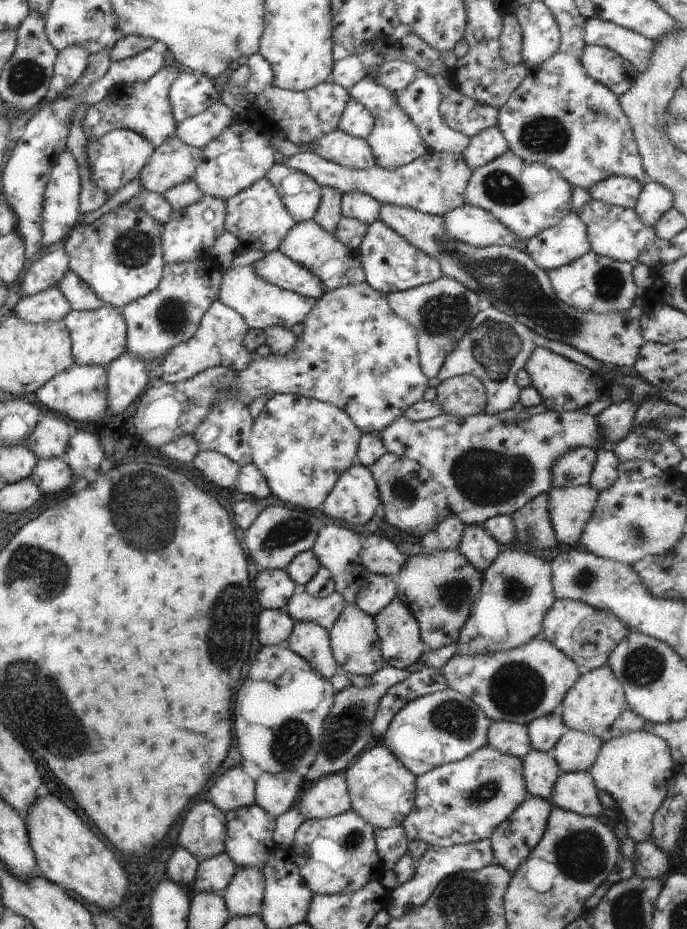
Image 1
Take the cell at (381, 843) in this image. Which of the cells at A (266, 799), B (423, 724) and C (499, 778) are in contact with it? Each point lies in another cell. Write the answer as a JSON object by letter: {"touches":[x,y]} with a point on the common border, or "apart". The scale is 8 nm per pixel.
{"A":"apart","B":"apart","C":{"touches":[404,833]}}

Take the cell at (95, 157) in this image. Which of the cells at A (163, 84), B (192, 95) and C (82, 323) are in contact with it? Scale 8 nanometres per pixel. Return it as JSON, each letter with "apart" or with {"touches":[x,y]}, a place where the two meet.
{"A":{"touches":[129,130]},"B":"apart","C":"apart"}

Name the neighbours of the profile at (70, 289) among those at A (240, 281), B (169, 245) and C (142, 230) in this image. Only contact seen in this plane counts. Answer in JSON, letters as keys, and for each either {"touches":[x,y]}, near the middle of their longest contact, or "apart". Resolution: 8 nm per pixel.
{"A":"apart","B":"apart","C":{"touches":[88,285]}}

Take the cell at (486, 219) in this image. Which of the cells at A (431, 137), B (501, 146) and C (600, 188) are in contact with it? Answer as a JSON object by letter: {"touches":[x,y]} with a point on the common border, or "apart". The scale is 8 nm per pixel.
{"A":"apart","B":"apart","C":"apart"}

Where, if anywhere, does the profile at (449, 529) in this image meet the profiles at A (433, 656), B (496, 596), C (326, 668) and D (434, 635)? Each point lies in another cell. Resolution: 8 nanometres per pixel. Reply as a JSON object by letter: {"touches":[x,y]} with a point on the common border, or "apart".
{"A":"apart","B":"apart","C":"apart","D":{"touches":[439,550]}}

